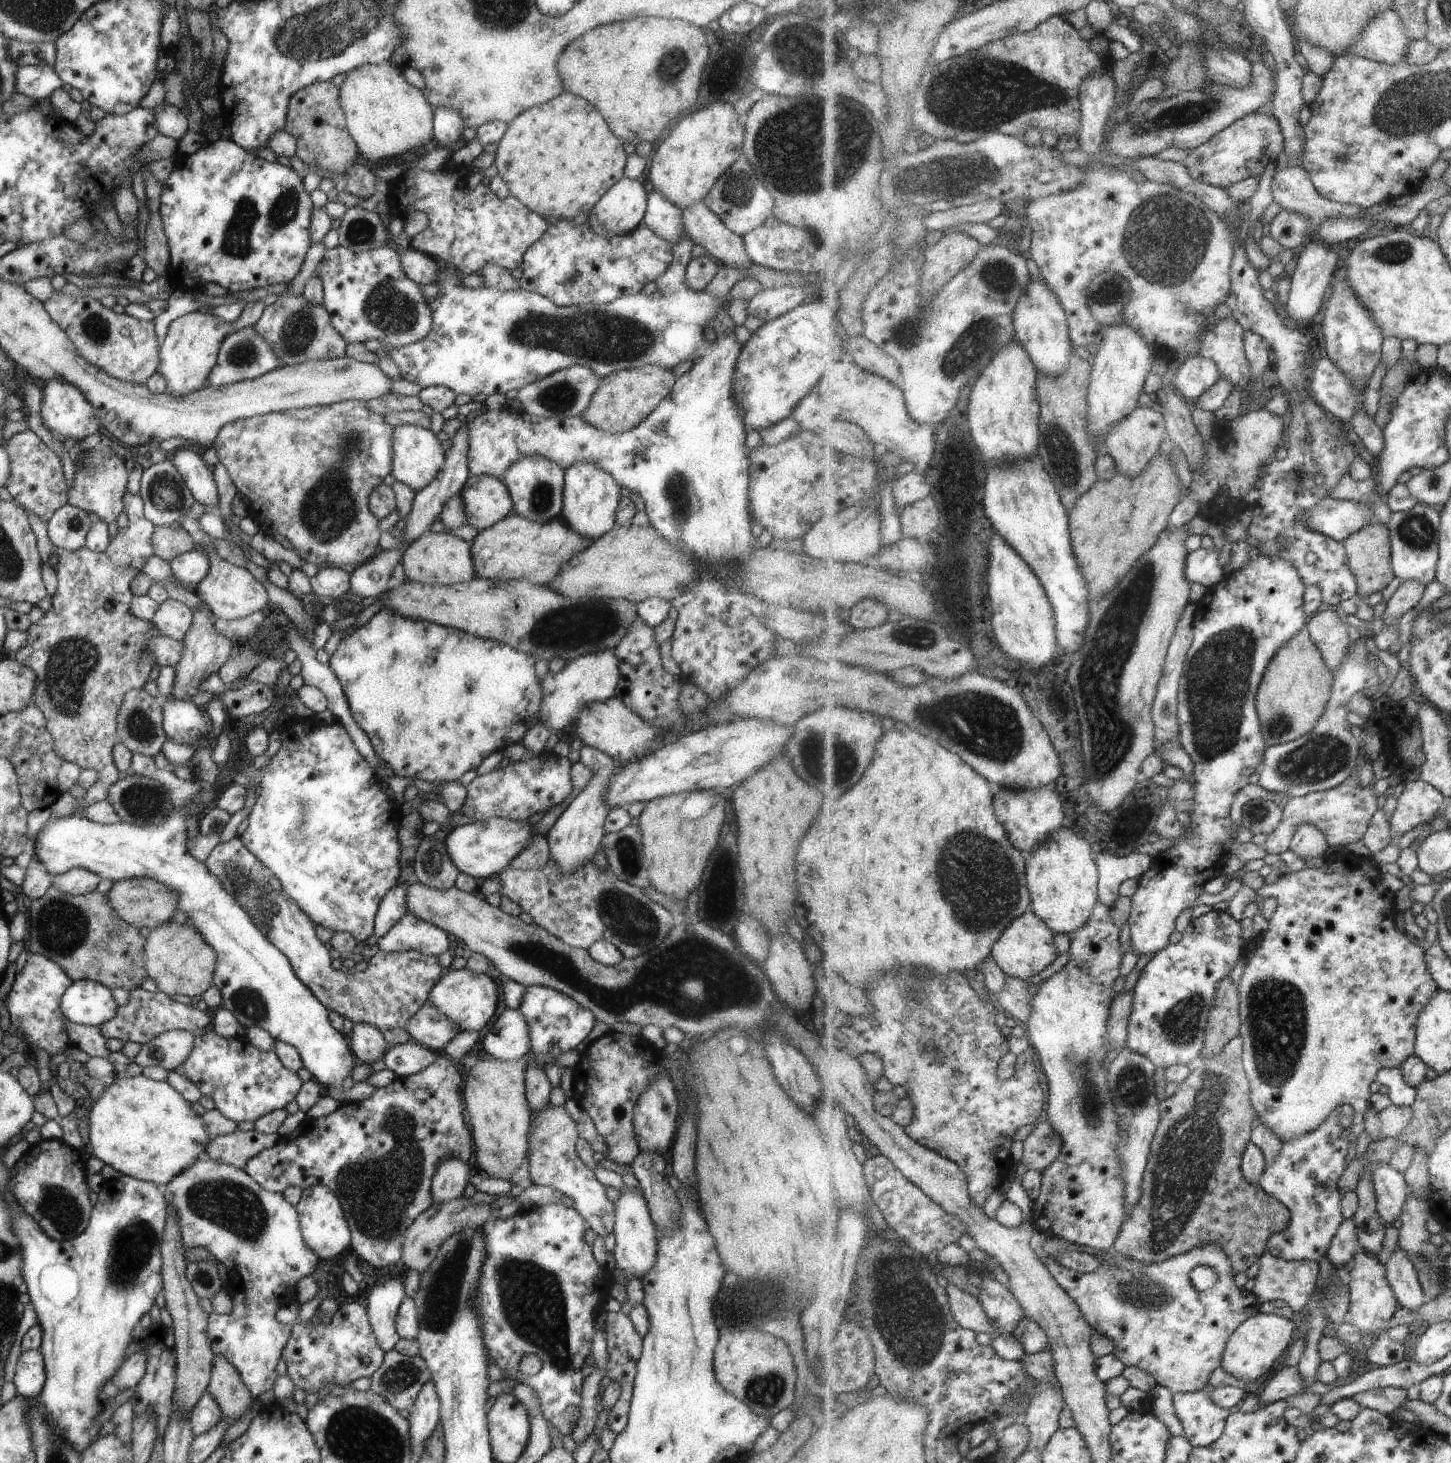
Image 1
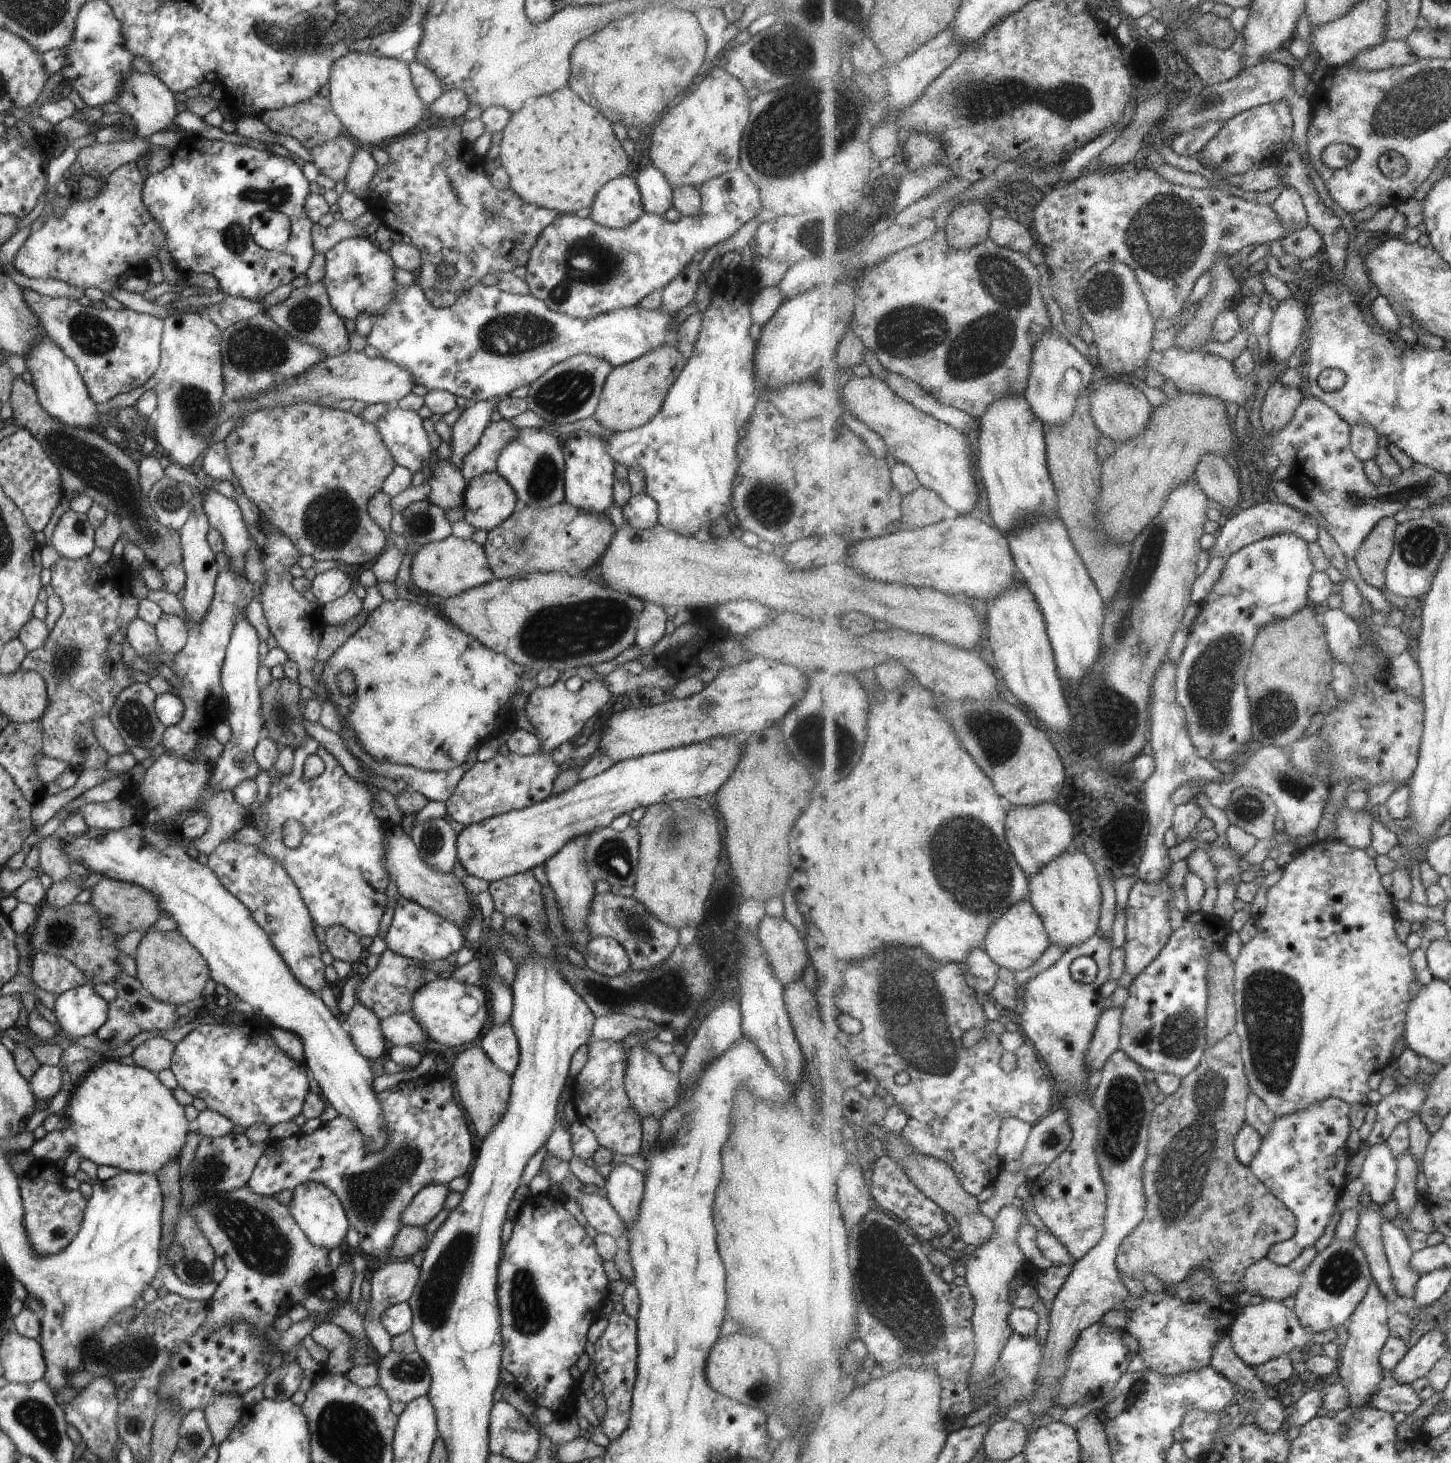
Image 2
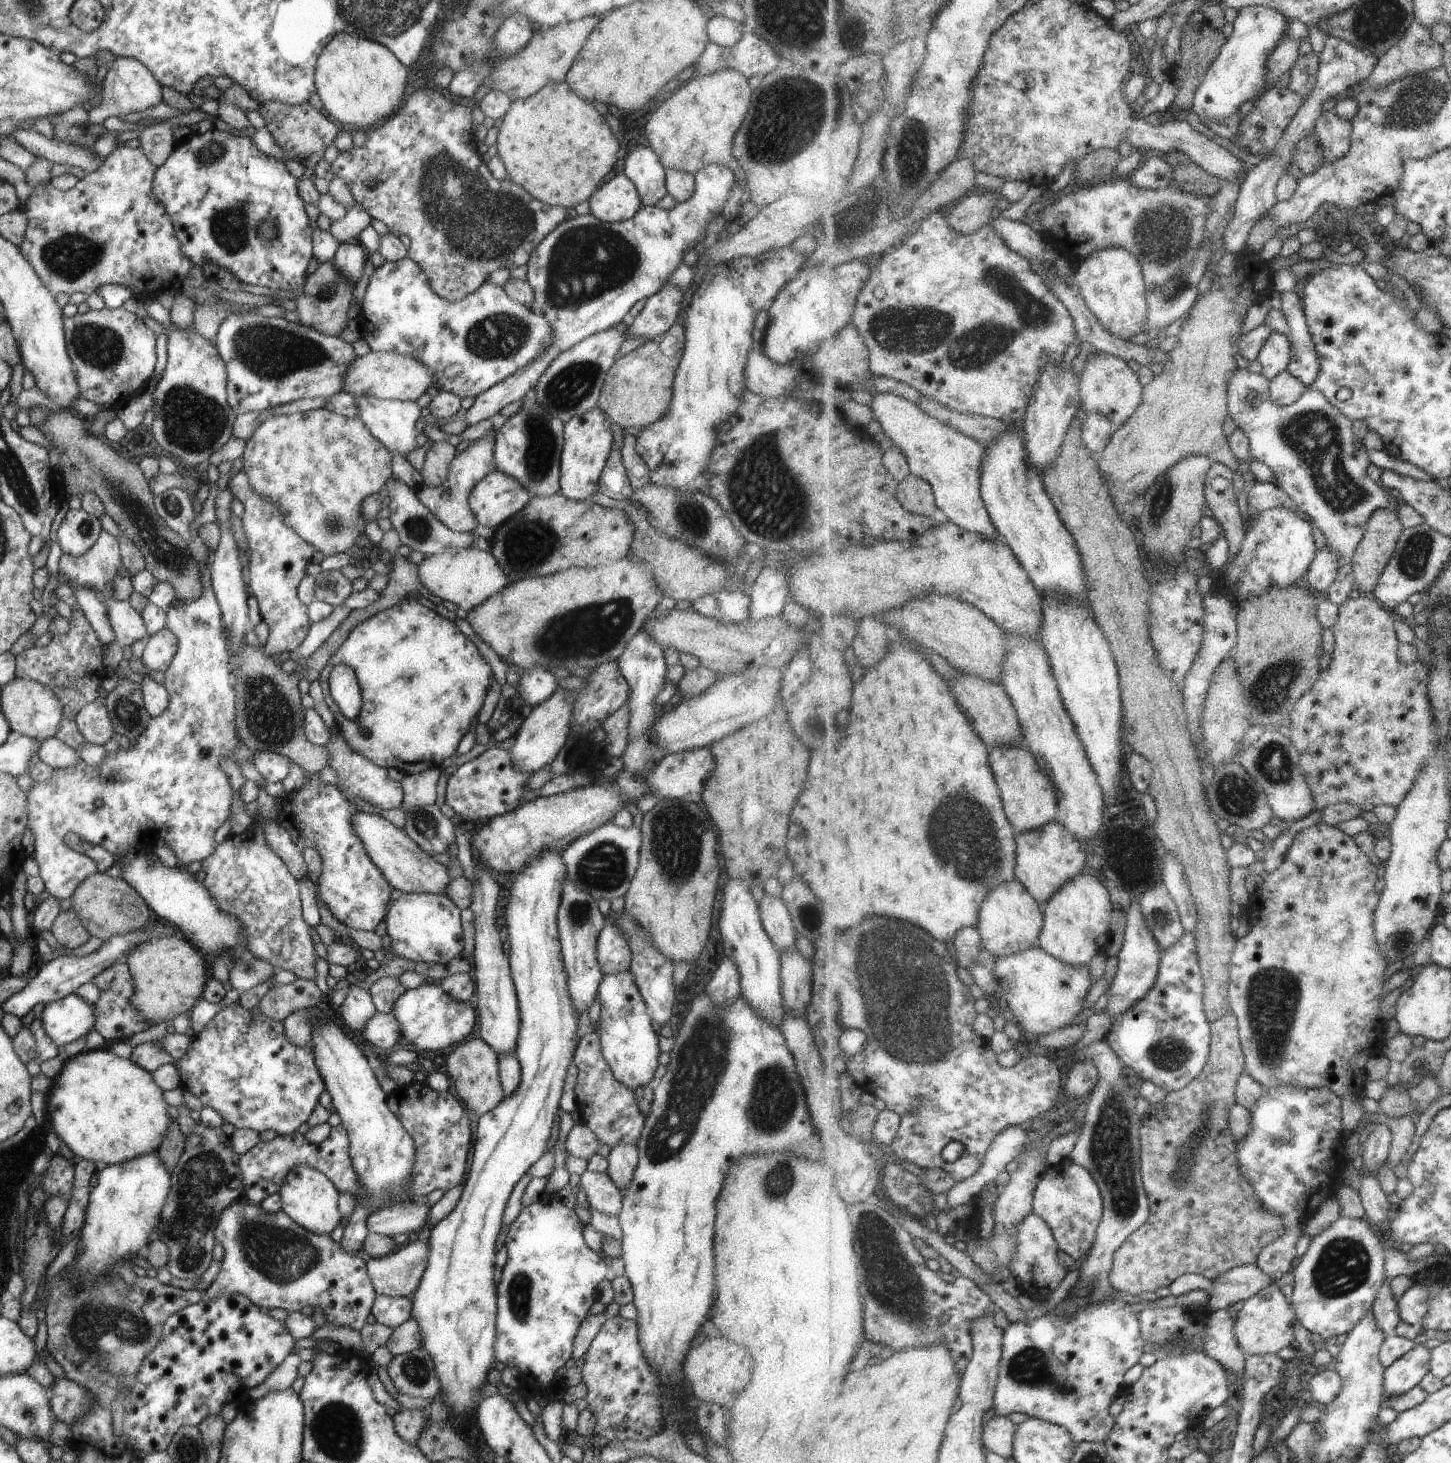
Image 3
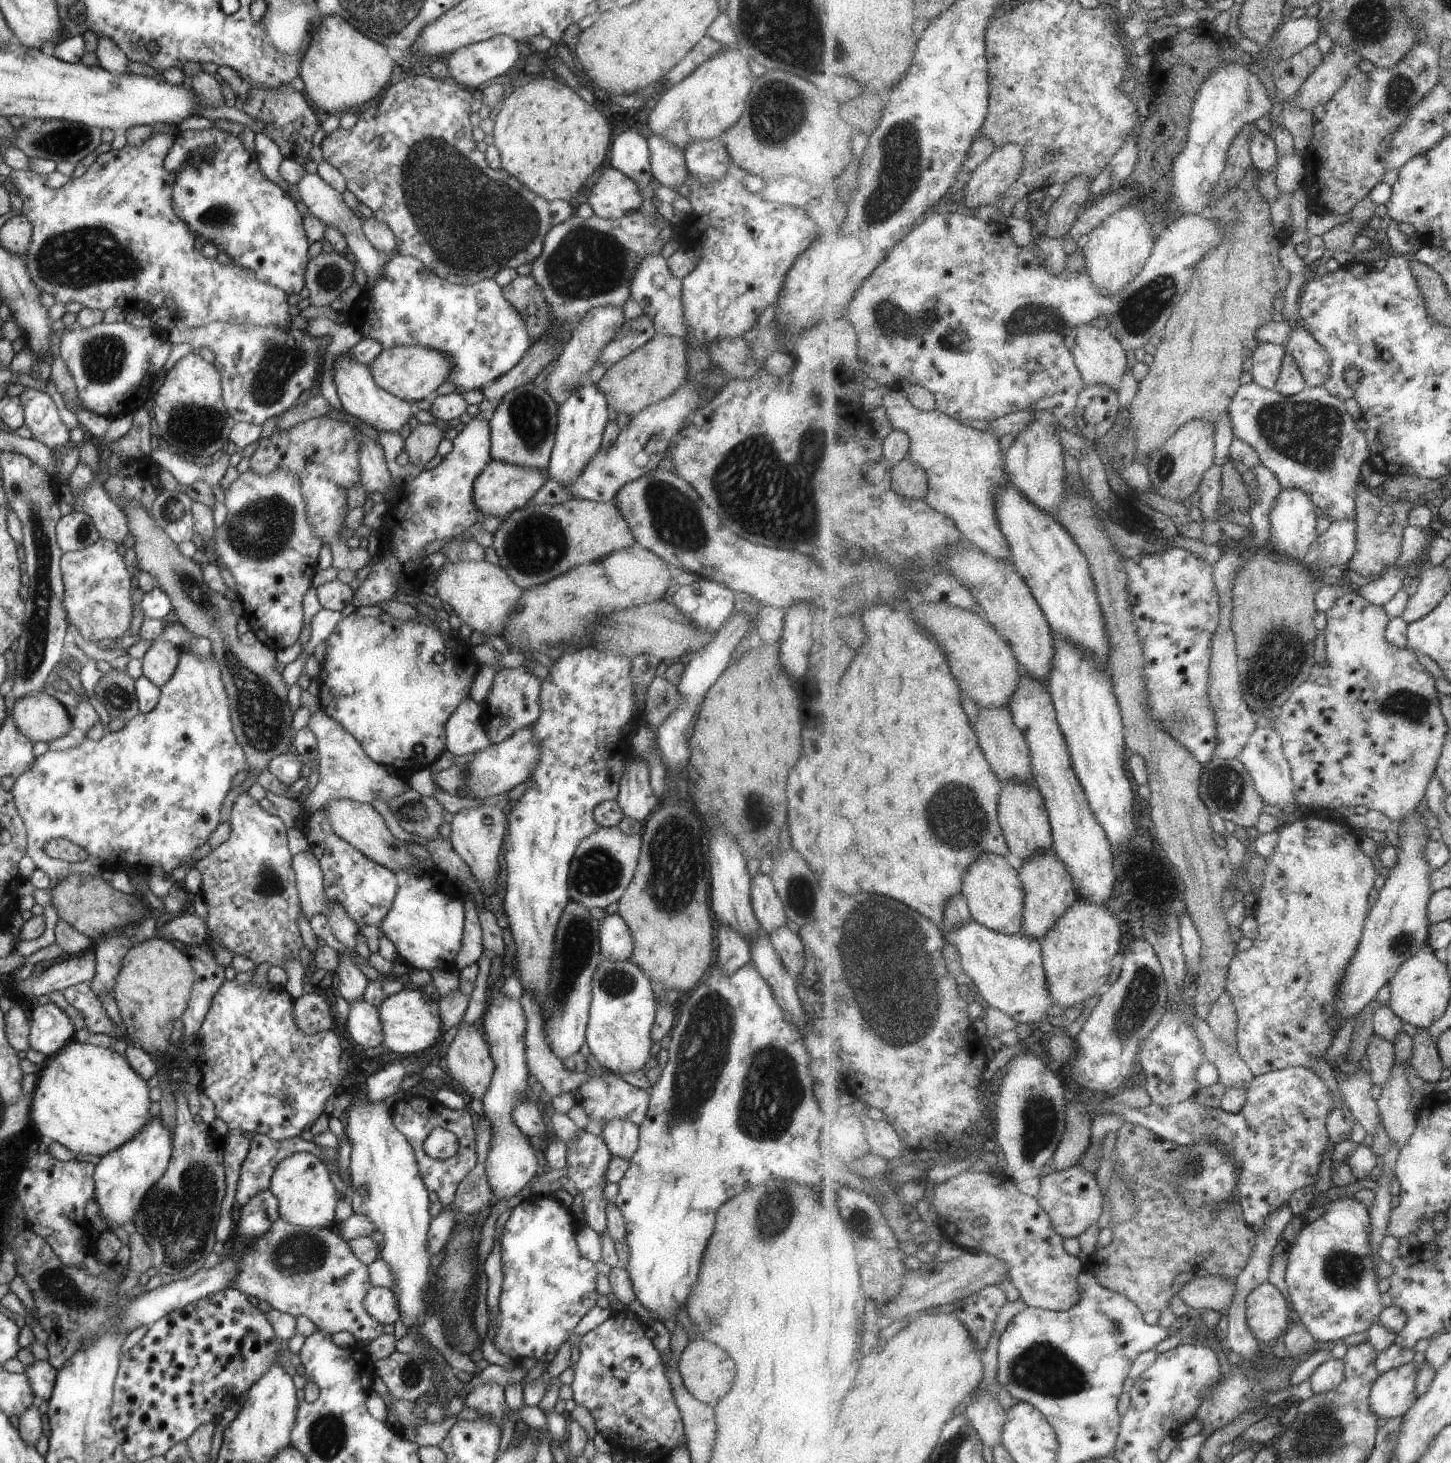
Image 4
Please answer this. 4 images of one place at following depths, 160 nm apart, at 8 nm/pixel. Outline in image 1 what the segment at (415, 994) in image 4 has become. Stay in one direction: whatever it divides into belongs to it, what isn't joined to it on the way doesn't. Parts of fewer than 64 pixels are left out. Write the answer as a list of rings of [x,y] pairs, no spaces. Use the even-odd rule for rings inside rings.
[[[467,967],[460,970],[452,969],[431,987],[427,1001],[437,1008],[441,1014],[456,1022],[458,1032],[463,1030],[479,1031],[495,1012],[497,984],[485,973],[475,974]]]

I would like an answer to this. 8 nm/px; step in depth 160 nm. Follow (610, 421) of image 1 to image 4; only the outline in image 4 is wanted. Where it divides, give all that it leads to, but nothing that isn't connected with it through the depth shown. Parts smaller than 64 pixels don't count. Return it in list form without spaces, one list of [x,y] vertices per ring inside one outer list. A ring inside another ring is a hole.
[[[655,333],[645,344],[627,353],[607,368],[596,387],[605,397],[608,408],[617,415],[634,417],[650,404],[673,394],[673,391],[685,382],[686,358],[689,355],[693,355],[693,351],[682,338]]]

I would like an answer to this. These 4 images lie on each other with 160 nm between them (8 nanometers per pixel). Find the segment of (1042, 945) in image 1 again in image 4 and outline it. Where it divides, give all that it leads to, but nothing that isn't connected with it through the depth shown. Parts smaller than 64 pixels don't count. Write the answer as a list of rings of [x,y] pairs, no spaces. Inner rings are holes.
[[[985,853],[967,869],[962,890],[967,899],[973,920],[1004,935],[1025,934],[1024,907],[1026,892],[1019,870],[1007,863],[1005,857]]]

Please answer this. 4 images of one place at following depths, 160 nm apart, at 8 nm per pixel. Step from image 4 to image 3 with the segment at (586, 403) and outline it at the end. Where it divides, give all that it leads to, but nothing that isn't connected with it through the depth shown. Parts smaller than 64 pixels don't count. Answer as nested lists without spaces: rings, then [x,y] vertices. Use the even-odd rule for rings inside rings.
[[[597,406],[564,422],[557,494],[572,501],[589,501],[598,492],[598,478],[613,444],[609,426],[611,423]]]

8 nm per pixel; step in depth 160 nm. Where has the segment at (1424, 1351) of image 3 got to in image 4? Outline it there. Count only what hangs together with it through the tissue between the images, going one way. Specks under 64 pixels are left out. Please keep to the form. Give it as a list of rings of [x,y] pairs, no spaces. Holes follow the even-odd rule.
[[[1409,1363],[1378,1375],[1370,1394],[1372,1411],[1386,1421],[1404,1417],[1416,1403],[1418,1368]]]

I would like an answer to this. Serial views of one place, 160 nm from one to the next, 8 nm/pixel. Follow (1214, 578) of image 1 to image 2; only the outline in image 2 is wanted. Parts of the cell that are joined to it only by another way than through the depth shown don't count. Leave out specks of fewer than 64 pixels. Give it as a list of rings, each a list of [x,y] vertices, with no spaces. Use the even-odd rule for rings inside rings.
[[[1269,501],[1249,509],[1240,509],[1221,528],[1214,545],[1207,551],[1209,561],[1211,555],[1228,559],[1243,547],[1275,535],[1295,535],[1307,542],[1317,542],[1319,540],[1319,524],[1306,512],[1276,501]]]

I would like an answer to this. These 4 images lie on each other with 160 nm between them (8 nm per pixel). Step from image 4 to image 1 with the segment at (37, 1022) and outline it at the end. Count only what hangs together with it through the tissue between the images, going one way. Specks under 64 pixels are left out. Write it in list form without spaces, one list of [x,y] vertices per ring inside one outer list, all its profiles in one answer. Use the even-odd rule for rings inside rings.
[[[91,979],[73,981],[60,998],[60,1011],[67,1021],[78,1025],[102,1025],[116,1013],[112,992]]]

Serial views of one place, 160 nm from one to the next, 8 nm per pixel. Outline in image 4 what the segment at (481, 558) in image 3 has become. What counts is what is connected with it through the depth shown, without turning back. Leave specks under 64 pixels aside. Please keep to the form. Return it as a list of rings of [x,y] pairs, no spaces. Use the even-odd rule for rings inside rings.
[[[485,559],[478,561],[447,561],[434,573],[426,574],[426,582],[433,586],[446,609],[456,612],[464,622],[486,637],[497,635],[506,618],[514,611],[522,588],[519,588],[499,565]]]

